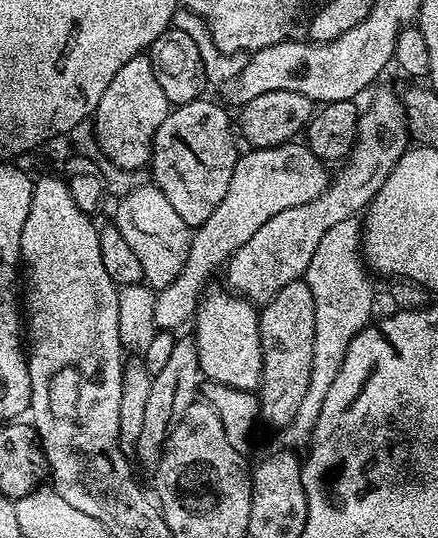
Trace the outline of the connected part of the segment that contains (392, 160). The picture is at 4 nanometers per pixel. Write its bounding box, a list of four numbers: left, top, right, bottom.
[227,90,411,304]

